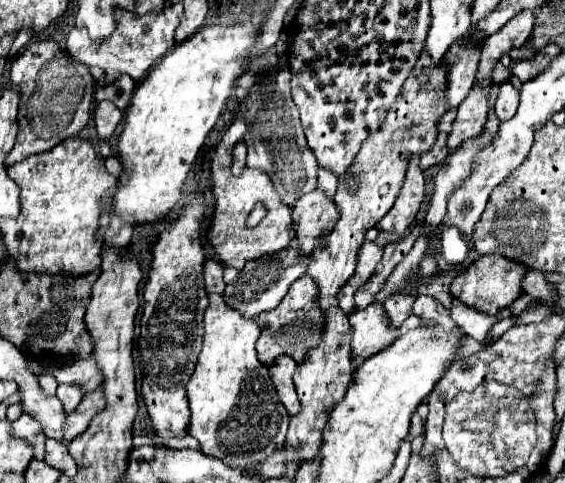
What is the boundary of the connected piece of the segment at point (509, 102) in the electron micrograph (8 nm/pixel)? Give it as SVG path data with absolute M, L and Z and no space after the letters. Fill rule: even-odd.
M505 82L499 90L499 96L497 96L497 102L495 102L495 112L505 122L511 116L515 116L517 106L519 106L519 92L513 88L511 82Z

